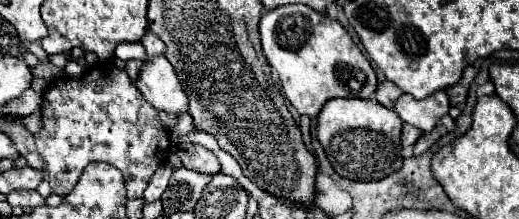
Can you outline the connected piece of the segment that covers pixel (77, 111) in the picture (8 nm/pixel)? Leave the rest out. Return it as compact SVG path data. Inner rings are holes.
M115 65L87 71L79 79L59 77L49 83L43 93L41 115L43 127L35 135L35 145L47 163L51 191L59 197L73 191L83 165L93 161L111 163L123 173L127 199L143 197L149 179L169 153L169 133L159 113L143 101L129 75Z

